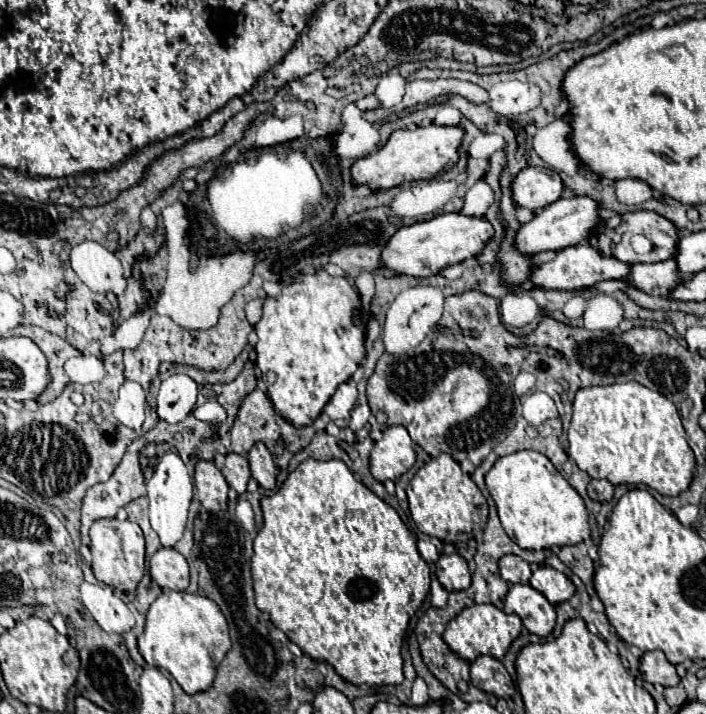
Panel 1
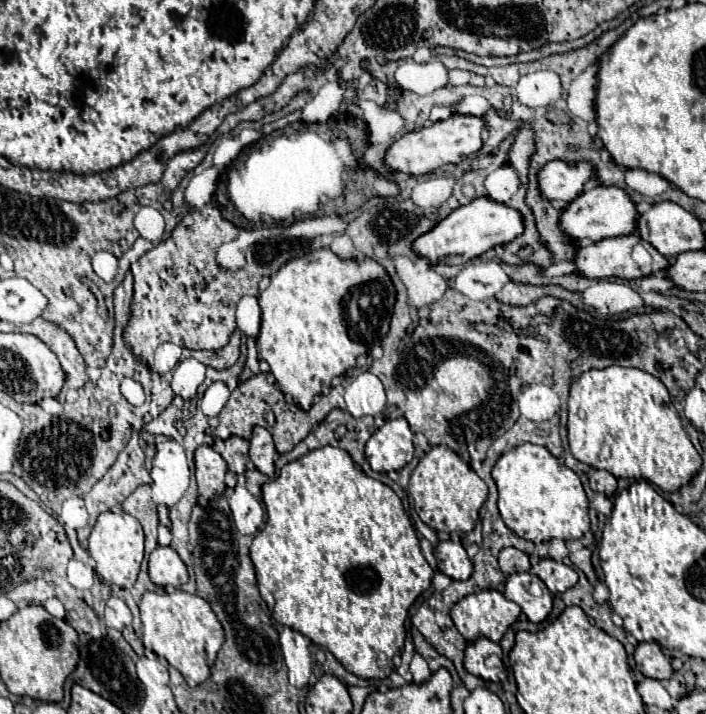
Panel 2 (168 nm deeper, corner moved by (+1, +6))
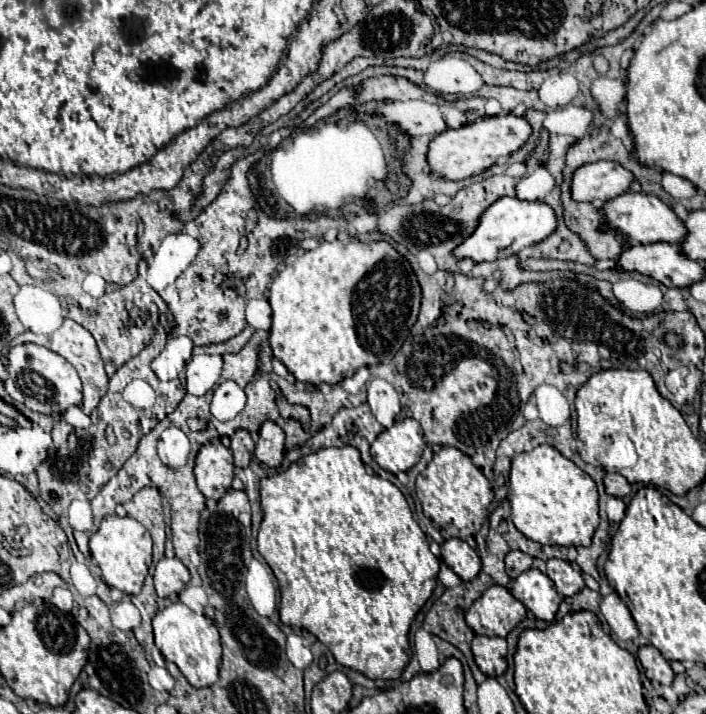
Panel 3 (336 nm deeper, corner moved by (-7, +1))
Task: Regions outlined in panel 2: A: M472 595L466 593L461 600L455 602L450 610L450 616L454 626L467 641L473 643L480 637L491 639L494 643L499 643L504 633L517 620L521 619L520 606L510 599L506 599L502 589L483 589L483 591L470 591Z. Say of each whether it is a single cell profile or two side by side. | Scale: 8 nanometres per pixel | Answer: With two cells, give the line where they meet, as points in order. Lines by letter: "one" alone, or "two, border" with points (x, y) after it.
A: one

